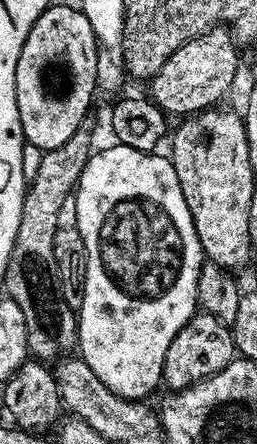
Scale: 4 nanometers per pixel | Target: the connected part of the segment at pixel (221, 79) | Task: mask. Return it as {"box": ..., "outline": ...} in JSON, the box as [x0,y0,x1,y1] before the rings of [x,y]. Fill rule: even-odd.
{"box":[148,27,237,115],"outline":[[[214,27],[183,43],[183,47],[179,47],[179,51],[175,51],[175,55],[171,55],[148,82],[152,101],[166,115],[192,115],[202,109],[214,108],[237,77],[236,43],[234,34],[225,27]]]}

